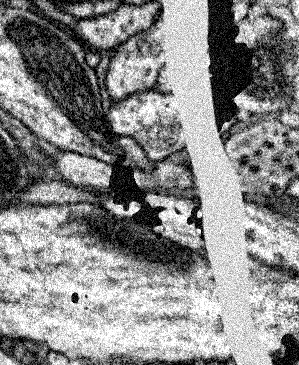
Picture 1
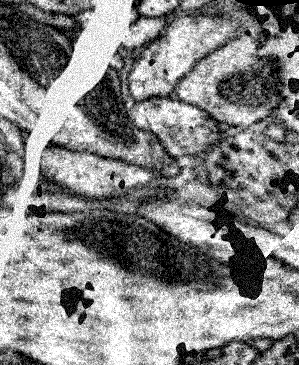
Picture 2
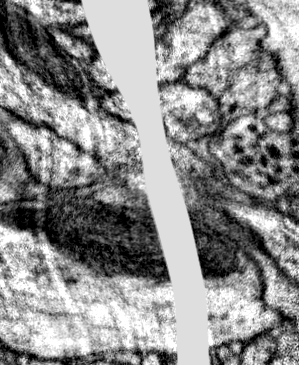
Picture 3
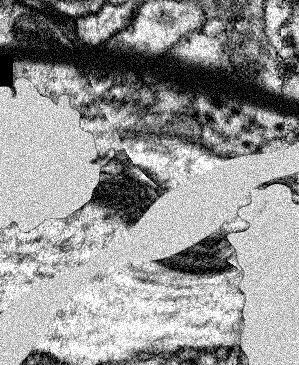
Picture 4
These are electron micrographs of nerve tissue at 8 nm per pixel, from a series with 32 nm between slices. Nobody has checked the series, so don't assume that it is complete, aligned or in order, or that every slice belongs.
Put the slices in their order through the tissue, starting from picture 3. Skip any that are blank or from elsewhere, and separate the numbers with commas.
3, 2, 4, 1

